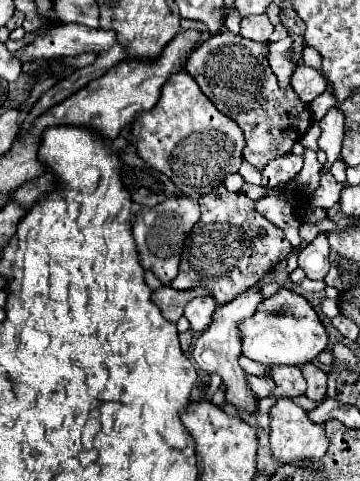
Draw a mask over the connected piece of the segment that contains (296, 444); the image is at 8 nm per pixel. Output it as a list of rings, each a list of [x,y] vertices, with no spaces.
[[[280,397],[278,403],[270,409],[270,449],[272,449],[272,459],[278,461],[280,465],[292,463],[292,461],[302,461],[302,459],[312,459],[318,461],[326,455],[328,441],[324,433],[324,425],[312,423],[306,417],[306,411],[300,409],[296,403],[292,403],[288,397]]]

